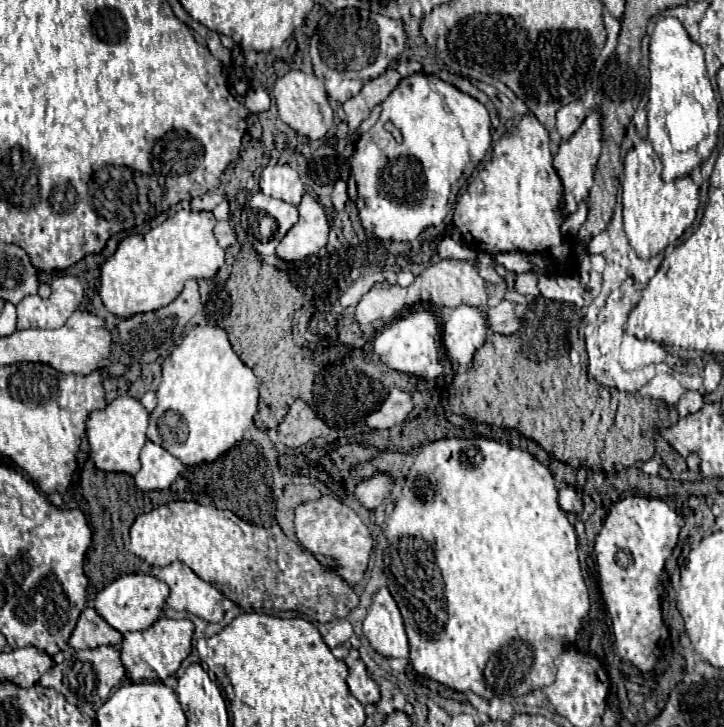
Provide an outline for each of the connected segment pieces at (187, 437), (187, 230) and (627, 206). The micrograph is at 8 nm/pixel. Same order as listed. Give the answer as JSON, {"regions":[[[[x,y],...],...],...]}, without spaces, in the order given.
{"regions":[[[[196,325],[162,363],[158,405],[150,413],[146,437],[184,465],[210,463],[244,439],[244,431],[258,411],[258,387],[256,375],[234,353],[226,331]]],[[[180,209],[174,217],[168,217],[158,227],[144,235],[126,237],[116,253],[102,265],[100,275],[100,299],[104,307],[128,319],[138,313],[156,311],[166,307],[180,295],[186,279],[210,279],[224,265],[224,249],[214,239],[214,215],[208,211],[194,213]]],[[[648,139],[634,145],[624,157],[624,181],[622,181],[622,203],[624,203],[624,231],[632,249],[642,259],[650,259],[674,243],[696,219],[699,207],[699,187],[686,175],[666,183],[662,177],[662,163],[652,149]]]]}

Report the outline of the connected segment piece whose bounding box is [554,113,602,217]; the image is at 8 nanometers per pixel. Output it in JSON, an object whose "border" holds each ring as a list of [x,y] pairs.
{"border":[[[590,113],[584,119],[584,123],[580,125],[580,129],[568,141],[560,143],[560,151],[554,157],[554,169],[558,171],[558,177],[560,177],[562,187],[564,187],[564,193],[562,193],[562,217],[568,217],[570,213],[574,213],[578,209],[580,201],[584,201],[588,197],[588,193],[590,193],[594,167],[596,167],[596,161],[600,157],[600,137],[602,137],[600,115]]]}

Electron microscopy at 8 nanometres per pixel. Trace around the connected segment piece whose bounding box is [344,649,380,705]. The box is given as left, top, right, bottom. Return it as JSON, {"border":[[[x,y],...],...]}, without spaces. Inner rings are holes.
{"border":[[[350,649],[350,655],[344,659],[346,665],[348,665],[348,687],[350,687],[350,693],[362,703],[362,705],[368,705],[368,703],[378,703],[380,701],[380,689],[378,685],[368,677],[366,673],[366,665],[364,661],[360,659],[359,652],[356,649]]]}

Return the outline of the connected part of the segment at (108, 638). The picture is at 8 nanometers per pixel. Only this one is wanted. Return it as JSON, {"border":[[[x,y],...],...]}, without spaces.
{"border":[[[92,607],[84,609],[76,629],[72,631],[70,637],[70,647],[74,649],[92,649],[92,647],[102,647],[102,645],[120,645],[122,635],[112,629]]]}

